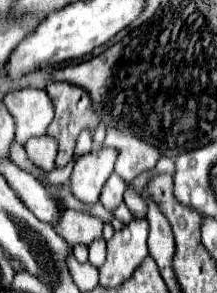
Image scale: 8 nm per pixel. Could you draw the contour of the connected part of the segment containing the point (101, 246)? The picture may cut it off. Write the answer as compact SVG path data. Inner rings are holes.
M96 239L90 247L90 263L92 265L102 265L104 263L104 257L106 257L106 241L104 239Z

